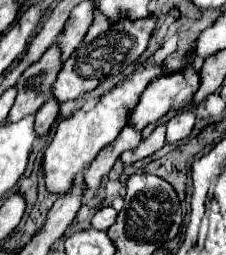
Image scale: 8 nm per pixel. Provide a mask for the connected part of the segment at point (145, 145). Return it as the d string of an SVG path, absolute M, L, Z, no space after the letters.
M158 125L146 139L140 141L140 145L136 149L122 153L120 159L122 159L124 165L132 165L132 163L142 161L142 159L150 157L152 153L160 151L164 145L166 145L166 127L164 125Z

